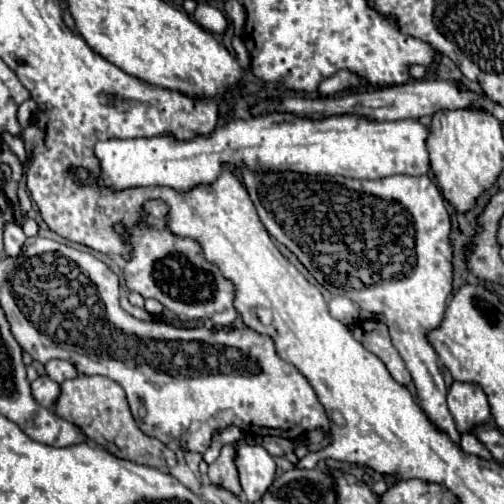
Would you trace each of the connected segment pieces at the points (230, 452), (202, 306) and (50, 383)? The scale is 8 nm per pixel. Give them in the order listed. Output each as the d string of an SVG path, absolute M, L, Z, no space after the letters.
M234 444L224 446L218 460L208 466L208 478L212 484L216 484L220 488L228 488L228 492L232 492L234 496L242 494L242 488L238 482L238 472L234 466Z
M150 200L144 204L144 212L146 212L146 220L140 226L134 226L130 230L130 238L134 244L132 250L132 258L126 262L124 266L124 274L126 274L126 282L128 288L132 292L142 294L144 298L156 298L164 304L164 308L172 310L174 314L184 314L188 318L210 318L216 326L230 326L236 320L236 310L232 306L234 302L234 288L228 280L224 280L218 272L218 268L214 264L208 264L202 256L202 250L198 246L196 240L190 238L178 238L174 234L170 234L170 230L164 224L164 216L168 212L166 204L162 200Z
M38 376L32 382L32 396L34 396L34 400L40 406L48 408L48 410L52 408L54 400L58 398L58 394L60 394L60 384L54 382L54 380L50 380L48 376Z

